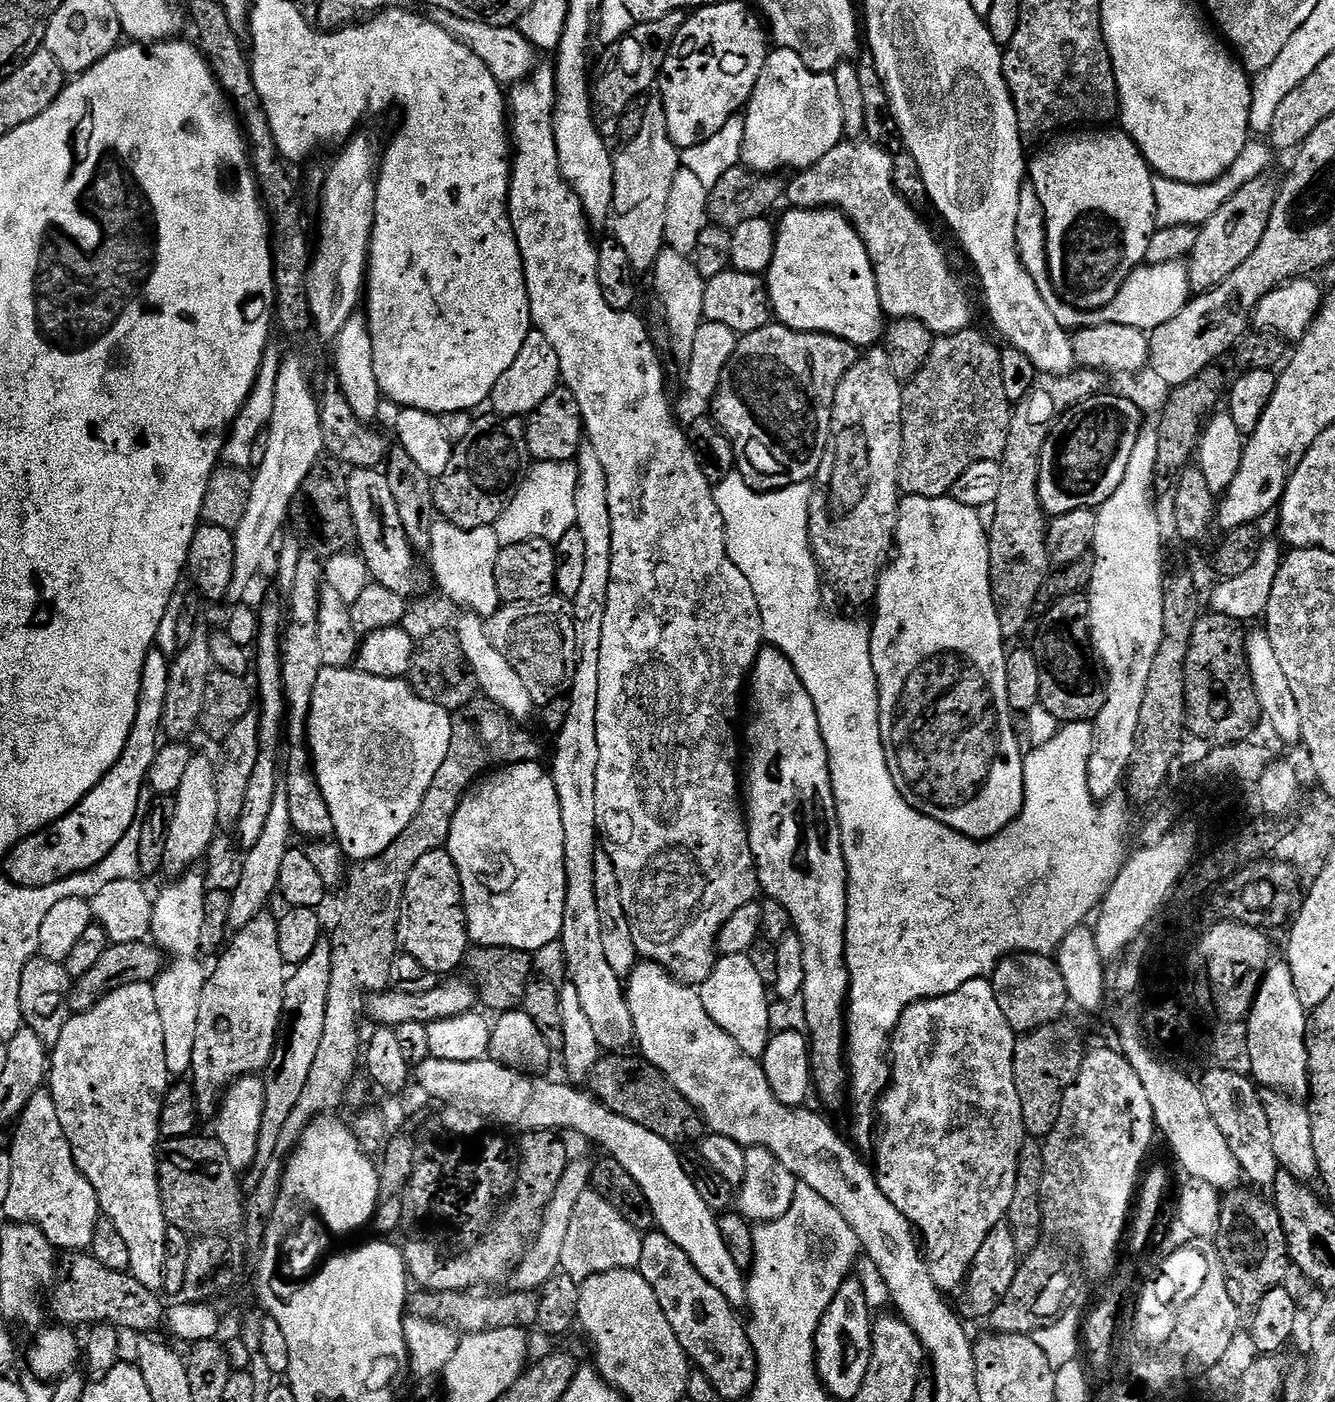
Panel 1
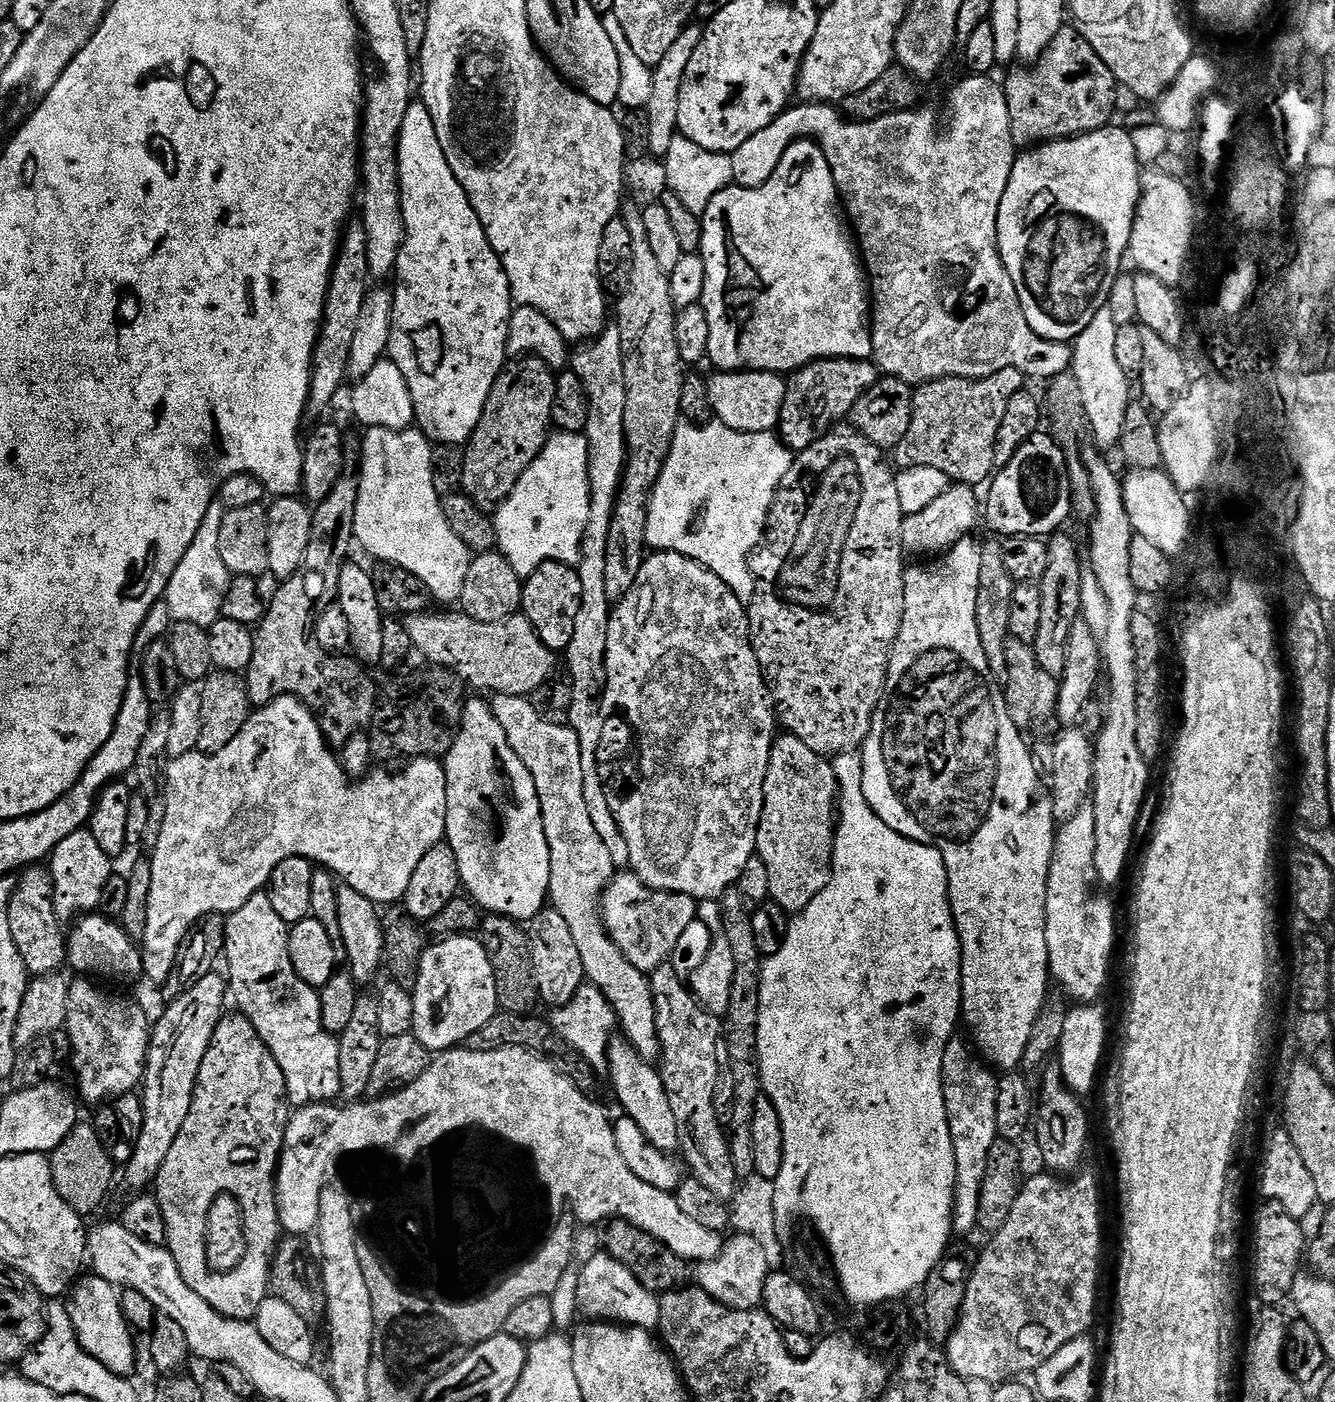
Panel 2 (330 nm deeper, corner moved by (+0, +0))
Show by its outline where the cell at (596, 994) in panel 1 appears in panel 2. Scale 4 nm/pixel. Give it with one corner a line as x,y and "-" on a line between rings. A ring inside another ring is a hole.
616,1038
608,1046
607,1075
612,1076
612,1088
616,1091
617,1102
624,1107
623,1115
638,1122
638,1130
642,1130
644,1137
655,1148
669,1154
675,1153
680,1147
678,1122
674,1122
674,1110
670,1107
670,1098
666,1098
659,1071
645,1062
627,1040

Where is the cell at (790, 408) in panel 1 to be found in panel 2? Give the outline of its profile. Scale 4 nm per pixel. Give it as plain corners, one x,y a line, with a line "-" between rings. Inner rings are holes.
871,359
867,360
816,360
804,368
797,368
787,377
788,393
782,404
778,435
793,454
805,452
822,436
820,427
828,412
828,392
868,391
878,379
878,369

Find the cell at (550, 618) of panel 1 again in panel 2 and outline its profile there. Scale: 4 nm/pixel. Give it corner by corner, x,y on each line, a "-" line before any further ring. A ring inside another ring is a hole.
463,614
430,615
407,617
406,625
413,649
422,653
429,665
449,668
469,689
481,688
488,692
484,694
501,692
528,698
534,690
538,690
538,686
551,680
557,671
557,657
548,649
546,642
538,638
534,626
523,614
493,624
474,622
474,618

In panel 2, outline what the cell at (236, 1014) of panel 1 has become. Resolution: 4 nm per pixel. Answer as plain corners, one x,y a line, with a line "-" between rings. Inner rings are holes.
239,1014
225,1015
214,1030
214,1038
206,1050
206,1058
202,1058
202,1070
198,1070
198,1082
194,1090
194,1098
190,1102
190,1114
186,1114
186,1122
182,1122
182,1130
178,1130
178,1138
174,1138
174,1150
170,1150
170,1154
166,1154
166,1162
162,1162
162,1170
158,1170
154,1195
158,1206
162,1206
162,1218
166,1218
166,1247
178,1266
178,1274
182,1274
182,1282
186,1282
186,1286
190,1286
190,1290
194,1290
194,1294
198,1294
198,1298
202,1298
207,1304
214,1306
214,1310
218,1310
218,1314
231,1320
255,1321
258,1306
262,1306
262,1302
270,1295
272,1263
282,1239
280,1214
276,1201
276,1169
280,1166
280,1152
284,1149
289,1115
290,1101
286,1078
282,1074
282,1066
278,1066
278,1062
274,1062
274,1054
270,1054
266,1042
262,1042
262,1038
258,1038
258,1030
254,1030
254,1026
246,1017
-
220,1195
233,1196
240,1203
240,1209
243,1212
245,1242
248,1244
242,1262
238,1264
236,1269
226,1273
212,1272
207,1264
207,1220
210,1208
214,1206
215,1199

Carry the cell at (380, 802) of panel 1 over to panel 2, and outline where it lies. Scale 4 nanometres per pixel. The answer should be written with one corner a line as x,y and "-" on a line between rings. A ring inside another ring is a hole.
280,696
269,704
257,707
248,717
246,726
217,756
207,755
199,750
169,759
166,764
166,775
162,780
164,800
162,806
166,810
166,819
162,822
162,830
158,834
156,847
151,849
152,885
150,886
150,906
146,914
146,934
142,941
144,958
144,976
152,979
156,986
162,986
170,978
176,965
181,947
188,938
192,927
204,916
213,914
231,914
237,912
255,892
265,891
268,879
274,874
274,866
278,862
286,862
286,858
305,856
307,860
323,866
335,874
343,883
349,884
358,894
373,900
377,906
392,906
403,901
406,890
410,886
410,878
414,878
414,870
418,870
418,862
426,858
426,850
441,843
445,839
446,830
446,774
444,765
439,759
423,756
403,765
404,772
368,772
363,779
353,782
344,773
341,757
334,751
333,745
324,739
320,723
316,715
303,704
297,696

